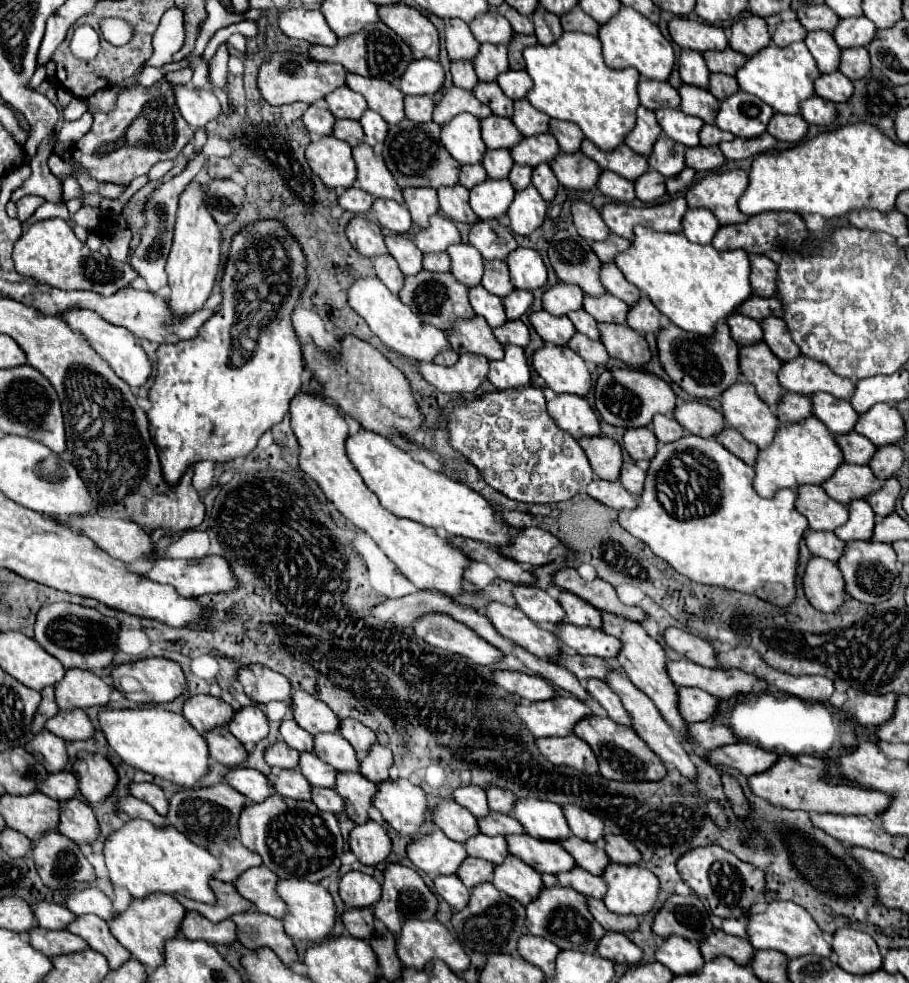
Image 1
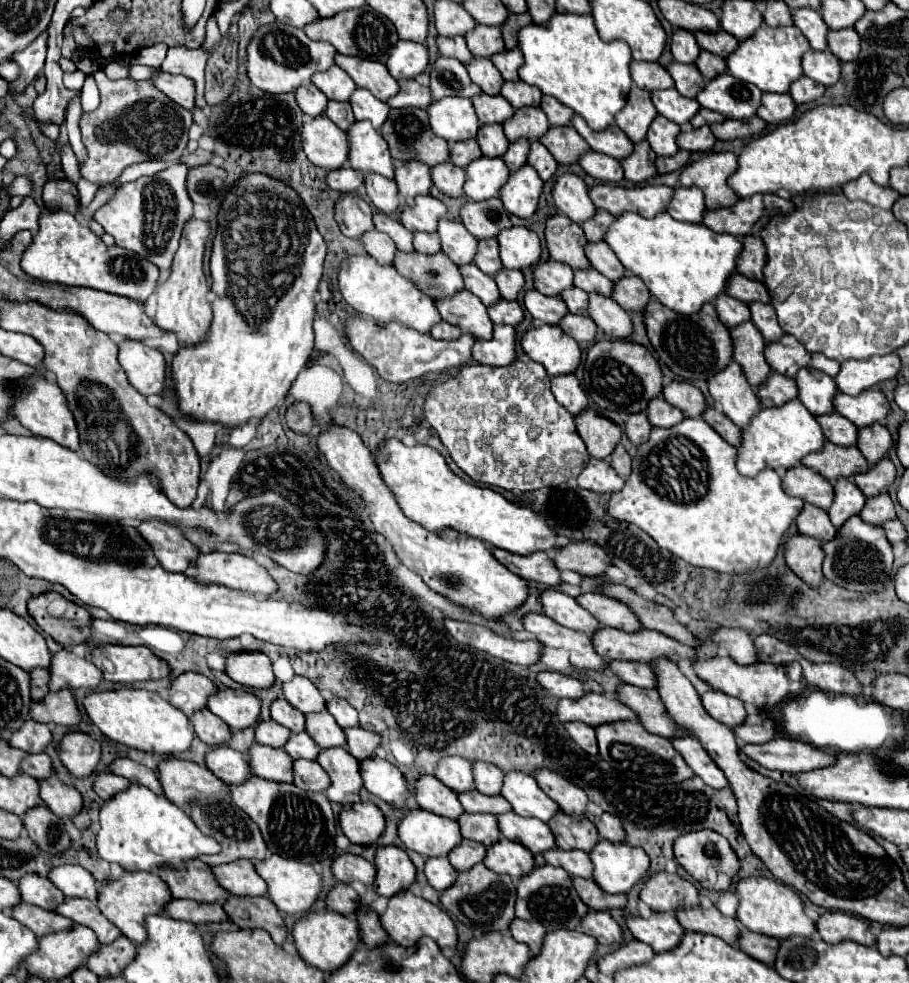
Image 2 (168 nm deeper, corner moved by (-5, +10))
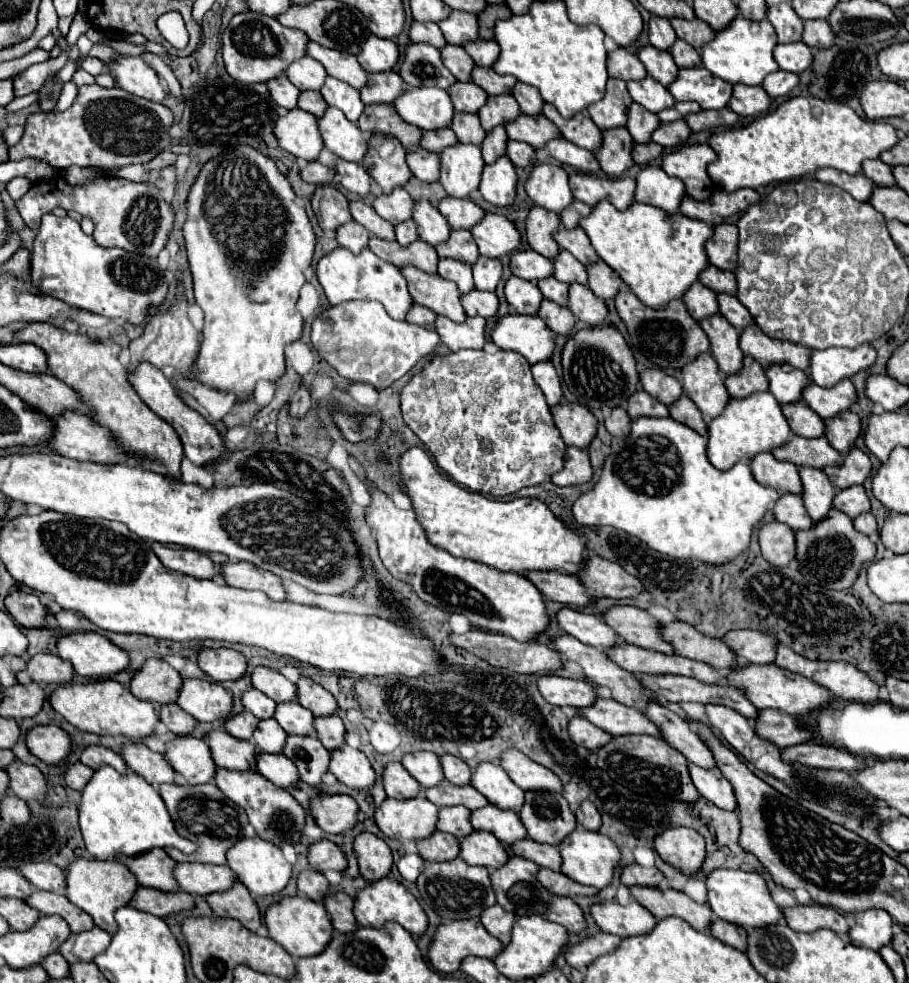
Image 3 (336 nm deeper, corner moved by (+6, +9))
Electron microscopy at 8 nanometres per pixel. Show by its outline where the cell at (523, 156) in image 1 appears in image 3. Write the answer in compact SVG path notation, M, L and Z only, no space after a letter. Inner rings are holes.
M503 95L503 97L489 97L485 109L479 109L477 115L481 119L483 129L491 131L497 125L505 125L517 119L521 115L521 109L513 95Z

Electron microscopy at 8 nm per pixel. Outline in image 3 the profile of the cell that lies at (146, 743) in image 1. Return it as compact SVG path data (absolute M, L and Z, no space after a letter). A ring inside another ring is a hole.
M113 679L63 685L51 695L51 705L71 725L95 735L121 735L131 741L145 741L155 733L155 725L159 723L159 713L149 701L139 701L133 693L129 693L129 687Z

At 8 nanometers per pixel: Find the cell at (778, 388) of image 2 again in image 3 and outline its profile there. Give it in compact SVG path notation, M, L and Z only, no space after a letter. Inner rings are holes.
M745 357L743 369L739 373L735 373L735 377L727 377L725 385L733 399L745 399L753 393L763 393L769 389L765 371L751 357Z

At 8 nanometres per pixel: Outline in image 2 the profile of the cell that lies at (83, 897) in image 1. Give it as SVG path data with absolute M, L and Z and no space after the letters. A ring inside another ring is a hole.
M62 864L50 870L48 880L64 892L68 898L90 898L94 900L98 896L98 882L90 872L86 872L82 866Z

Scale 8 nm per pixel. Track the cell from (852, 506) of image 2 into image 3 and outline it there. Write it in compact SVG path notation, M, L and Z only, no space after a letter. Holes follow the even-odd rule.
M799 467L799 473L803 479L805 509L813 521L821 521L829 513L829 509L833 507L833 499L837 495L837 491L831 485L825 471L821 471L821 469Z

